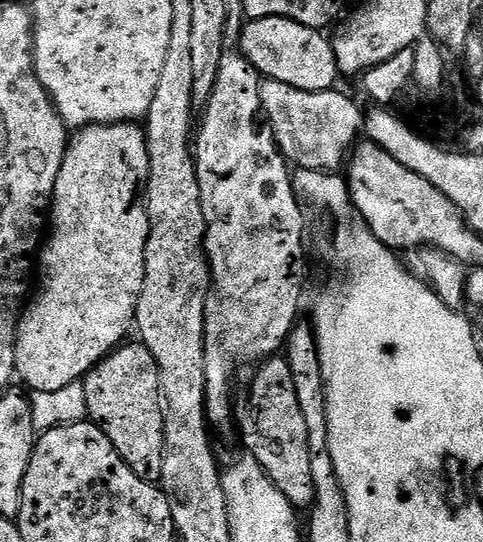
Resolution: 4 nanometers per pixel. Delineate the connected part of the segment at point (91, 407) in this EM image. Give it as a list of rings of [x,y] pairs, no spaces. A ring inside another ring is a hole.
[[[142,343],[121,344],[99,361],[82,382],[85,387],[87,420],[114,443],[118,455],[143,481],[159,482],[164,454],[164,406],[160,395],[160,372],[154,355]]]

